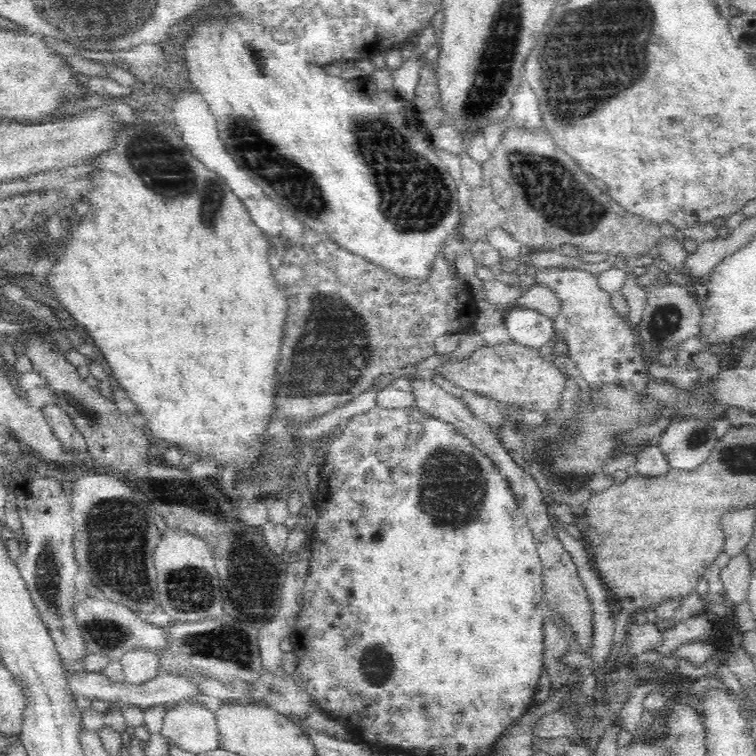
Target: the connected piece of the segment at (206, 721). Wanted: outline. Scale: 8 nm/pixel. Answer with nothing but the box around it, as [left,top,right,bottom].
[160,702,219,755]

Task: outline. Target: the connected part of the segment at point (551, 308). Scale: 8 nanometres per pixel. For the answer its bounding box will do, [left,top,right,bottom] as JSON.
[514,281,562,320]

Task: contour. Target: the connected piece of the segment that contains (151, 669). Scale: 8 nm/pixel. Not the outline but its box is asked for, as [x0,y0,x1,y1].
[120,650,160,684]

